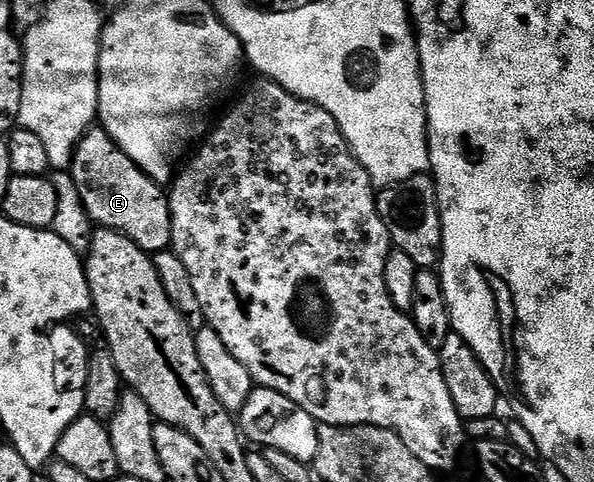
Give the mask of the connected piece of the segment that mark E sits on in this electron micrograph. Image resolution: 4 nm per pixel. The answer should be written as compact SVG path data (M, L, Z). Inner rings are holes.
M93 126L79 139L71 159L70 174L92 225L125 234L148 254L171 248L171 201L168 193L155 180L150 180L113 142L101 126Z

